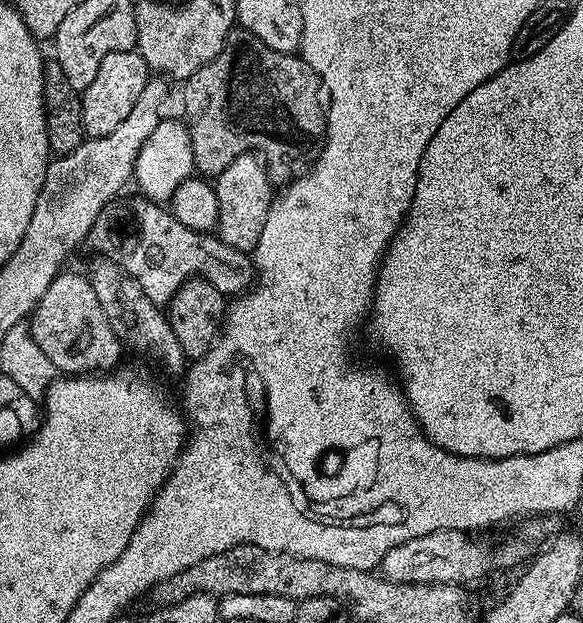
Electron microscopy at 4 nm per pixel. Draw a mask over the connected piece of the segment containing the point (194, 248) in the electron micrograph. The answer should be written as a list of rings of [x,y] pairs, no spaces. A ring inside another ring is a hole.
[[[144,197],[138,200],[138,203],[121,203],[122,201],[110,203],[89,231],[87,243],[88,246],[91,245],[98,251],[98,256],[110,259],[112,263],[121,267],[124,274],[130,275],[152,303],[168,305],[175,297],[177,290],[188,279],[194,277],[208,279],[209,283],[215,285],[215,289],[219,289],[219,293],[226,297],[240,296],[242,292],[253,287],[255,283],[254,263],[246,252],[240,251],[238,247],[227,245],[221,238],[214,237],[212,234],[202,234],[199,231],[192,231],[191,228],[185,228],[174,217],[173,212],[162,206],[160,202],[150,201]]]

